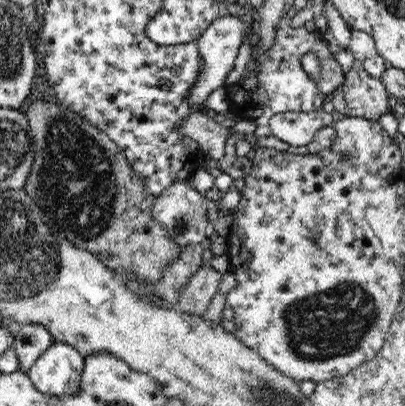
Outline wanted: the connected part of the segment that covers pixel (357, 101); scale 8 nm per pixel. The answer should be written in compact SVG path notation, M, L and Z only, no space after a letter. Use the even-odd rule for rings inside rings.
M361 61L353 64L345 75L343 94L348 110L347 116L364 119L377 119L387 113L385 85L380 79L373 78L363 67Z

